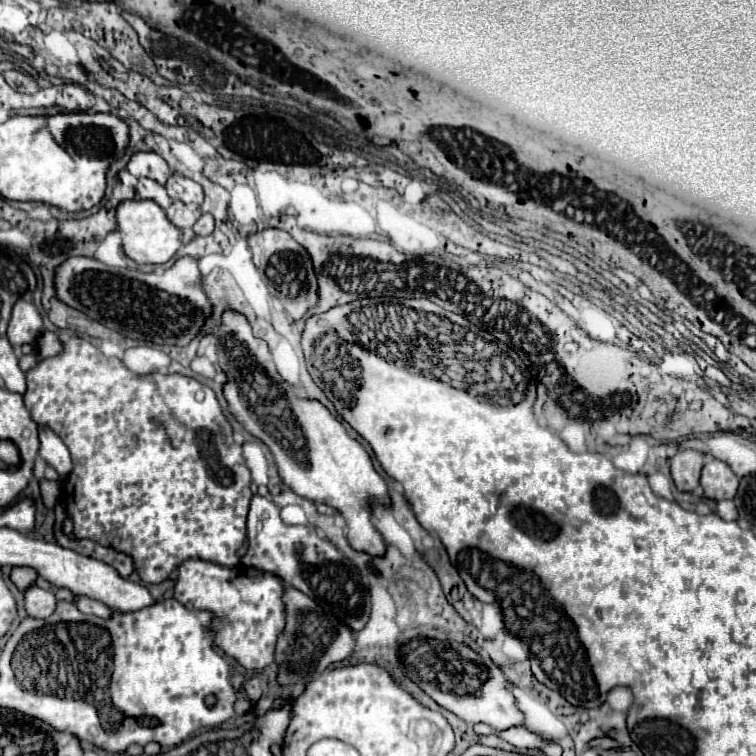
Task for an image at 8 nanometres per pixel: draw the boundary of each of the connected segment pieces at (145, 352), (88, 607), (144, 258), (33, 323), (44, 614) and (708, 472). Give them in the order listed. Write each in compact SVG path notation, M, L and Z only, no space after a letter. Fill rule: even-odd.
M136 346L136 348L128 348L124 352L122 362L134 374L152 374L152 372L168 368L170 356L164 354L162 350L156 350L150 346Z
M76 596L76 606L84 614L94 614L94 616L100 616L104 620L112 618L112 610L104 604L100 604L98 600L92 600L92 598L86 598L86 596Z
M126 200L124 204L120 204L116 218L124 252L138 264L166 264L184 246L182 230L172 224L166 212L152 200Z
M18 300L12 310L12 320L8 326L8 340L12 346L36 344L44 332L44 322L40 312L32 302Z
M32 586L24 594L26 598L26 612L34 618L48 618L56 610L56 596L48 590L42 590L38 586Z
M710 458L702 468L700 484L704 488L706 498L724 500L724 498L734 498L736 496L740 480L726 462Z

